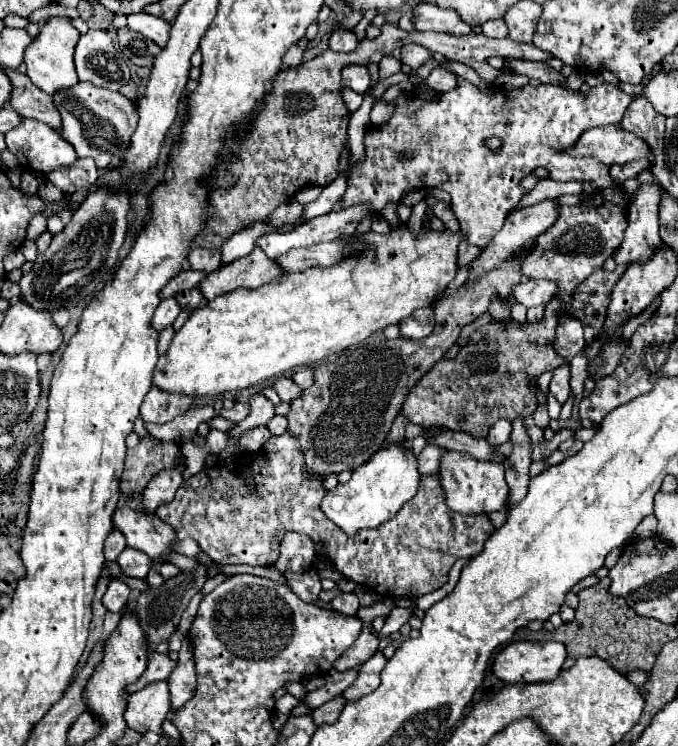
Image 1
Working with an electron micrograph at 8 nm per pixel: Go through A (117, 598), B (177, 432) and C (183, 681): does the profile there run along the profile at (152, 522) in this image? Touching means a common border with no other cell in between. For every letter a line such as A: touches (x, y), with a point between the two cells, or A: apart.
A: apart
B: apart
C: apart

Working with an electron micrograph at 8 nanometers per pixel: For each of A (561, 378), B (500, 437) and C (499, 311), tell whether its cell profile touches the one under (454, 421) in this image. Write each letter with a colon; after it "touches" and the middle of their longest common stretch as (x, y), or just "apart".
A: touches (560, 366)
B: touches (495, 422)
C: touches (502, 321)

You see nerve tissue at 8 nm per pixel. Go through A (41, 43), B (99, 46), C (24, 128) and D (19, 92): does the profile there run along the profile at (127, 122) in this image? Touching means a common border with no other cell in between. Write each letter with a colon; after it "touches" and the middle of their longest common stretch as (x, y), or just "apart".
A: touches (64, 86)
B: touches (98, 86)
C: touches (69, 143)
D: touches (57, 111)

